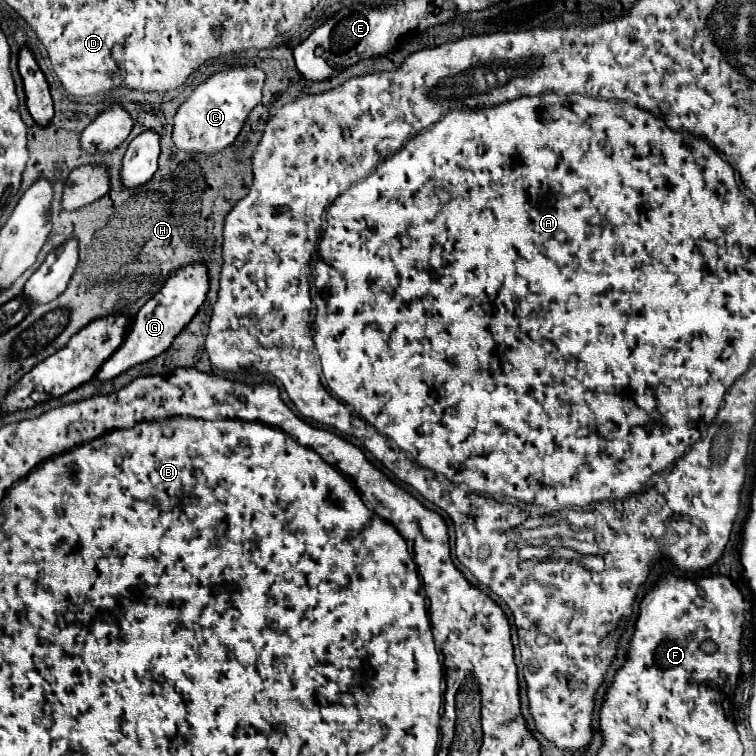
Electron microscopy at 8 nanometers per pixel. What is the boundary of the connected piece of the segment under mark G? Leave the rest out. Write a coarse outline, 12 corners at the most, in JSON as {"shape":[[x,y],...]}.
{"shape":[[208,266],[176,268],[98,370],[112,380],[166,352],[208,292]]}

